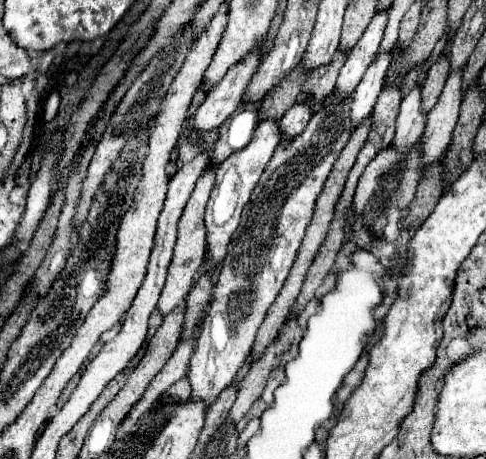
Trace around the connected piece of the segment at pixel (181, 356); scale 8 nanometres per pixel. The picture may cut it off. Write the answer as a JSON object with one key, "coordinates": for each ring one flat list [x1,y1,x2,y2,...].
{"coordinates":[[196,339,190,341,190,343,178,345,176,353,174,353,174,355,170,357,170,361,158,371,158,375,150,381,150,385,148,385,148,389,144,391,144,395,140,397,140,401,130,409,130,413,128,413,128,417,126,417,126,421,124,421,124,425,122,425,122,427,118,429,118,433,116,433,116,443,118,443,118,441,124,441,126,435,130,433,130,429,136,425,138,417,140,417,146,409,150,409,150,407,156,403,156,399,158,399,170,385,174,385,178,379,182,379,182,375,188,373,188,363,190,363,190,357,192,357,192,353,194,353,194,347,196,347]]}

